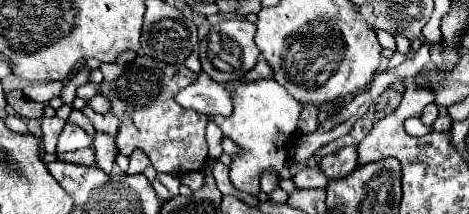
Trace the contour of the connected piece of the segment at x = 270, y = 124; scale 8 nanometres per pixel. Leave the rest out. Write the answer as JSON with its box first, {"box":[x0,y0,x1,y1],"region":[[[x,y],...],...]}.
{"box":[214,79,302,195],"region":[[[262,79],[254,83],[234,83],[234,111],[230,117],[214,117],[214,123],[224,131],[226,137],[236,141],[242,147],[242,155],[232,157],[230,181],[232,185],[248,195],[260,193],[260,173],[264,169],[278,171],[284,179],[290,177],[288,171],[288,149],[286,141],[296,133],[296,123],[302,111],[302,105],[286,93],[282,85],[274,79]]]}

